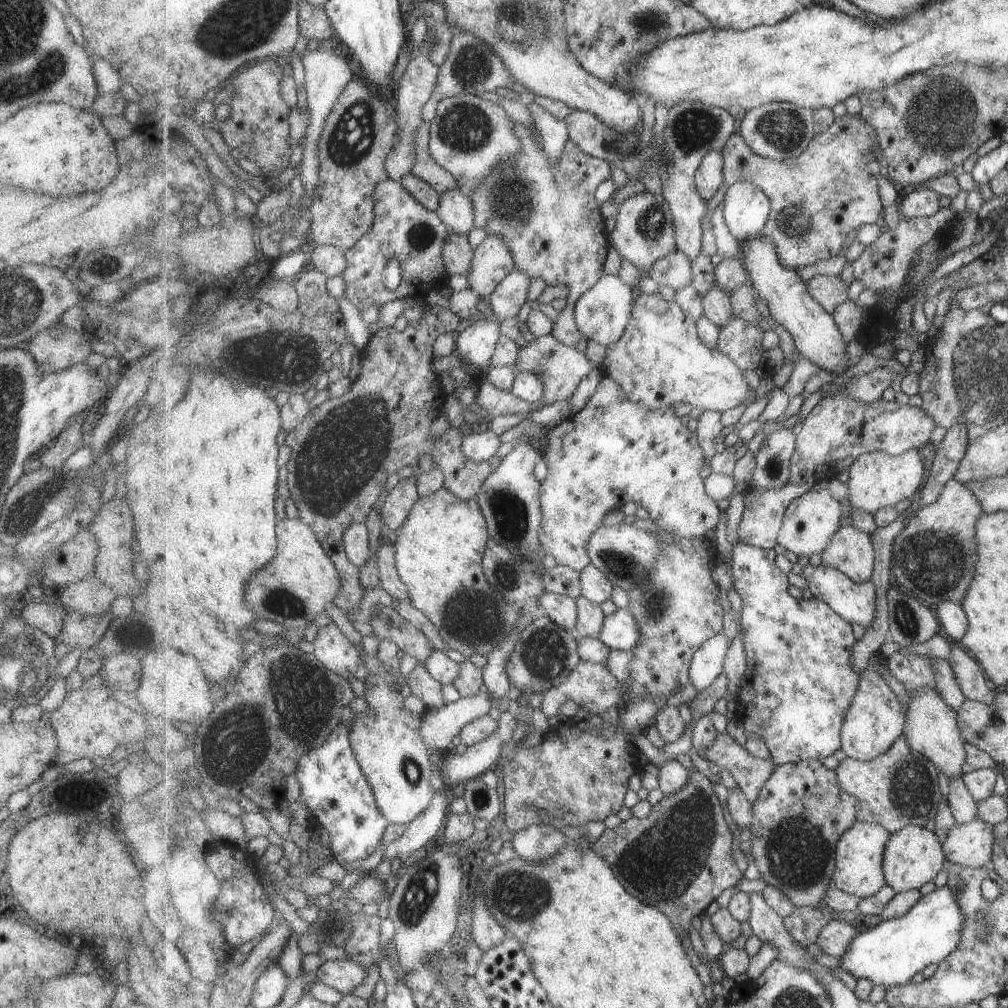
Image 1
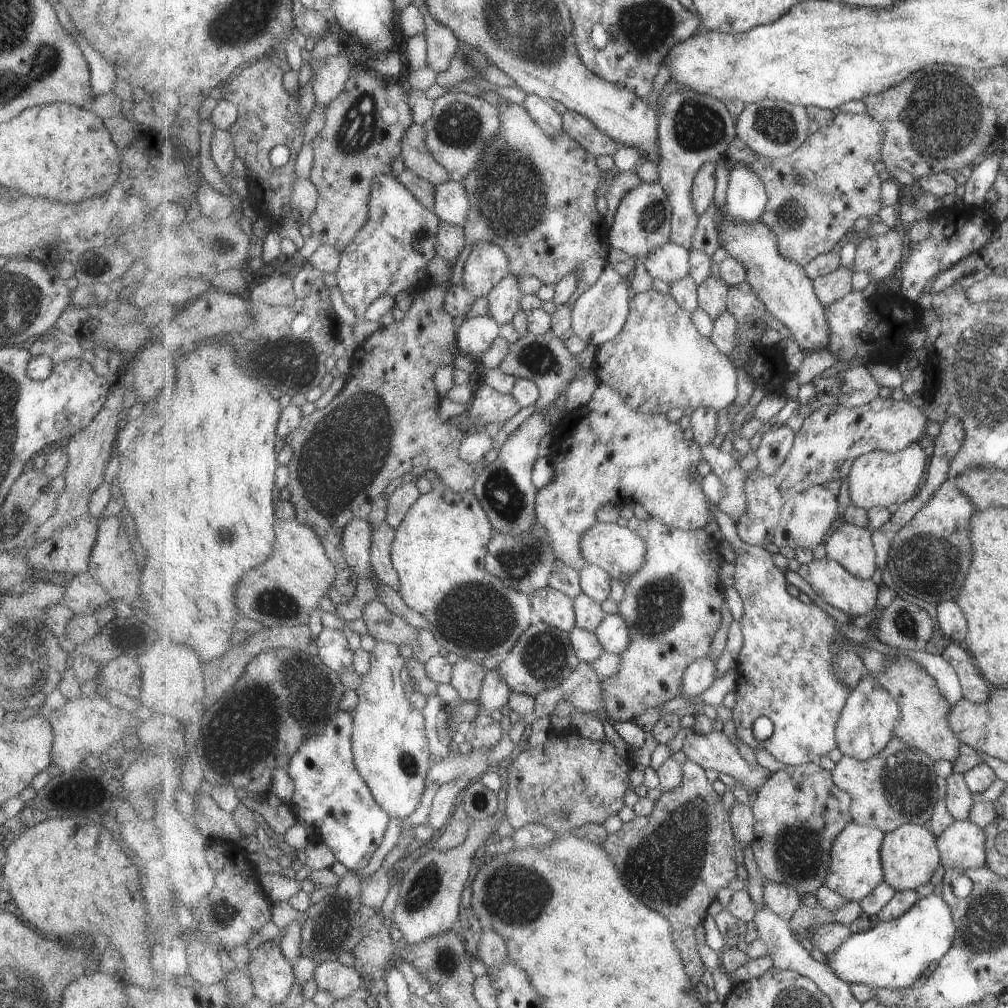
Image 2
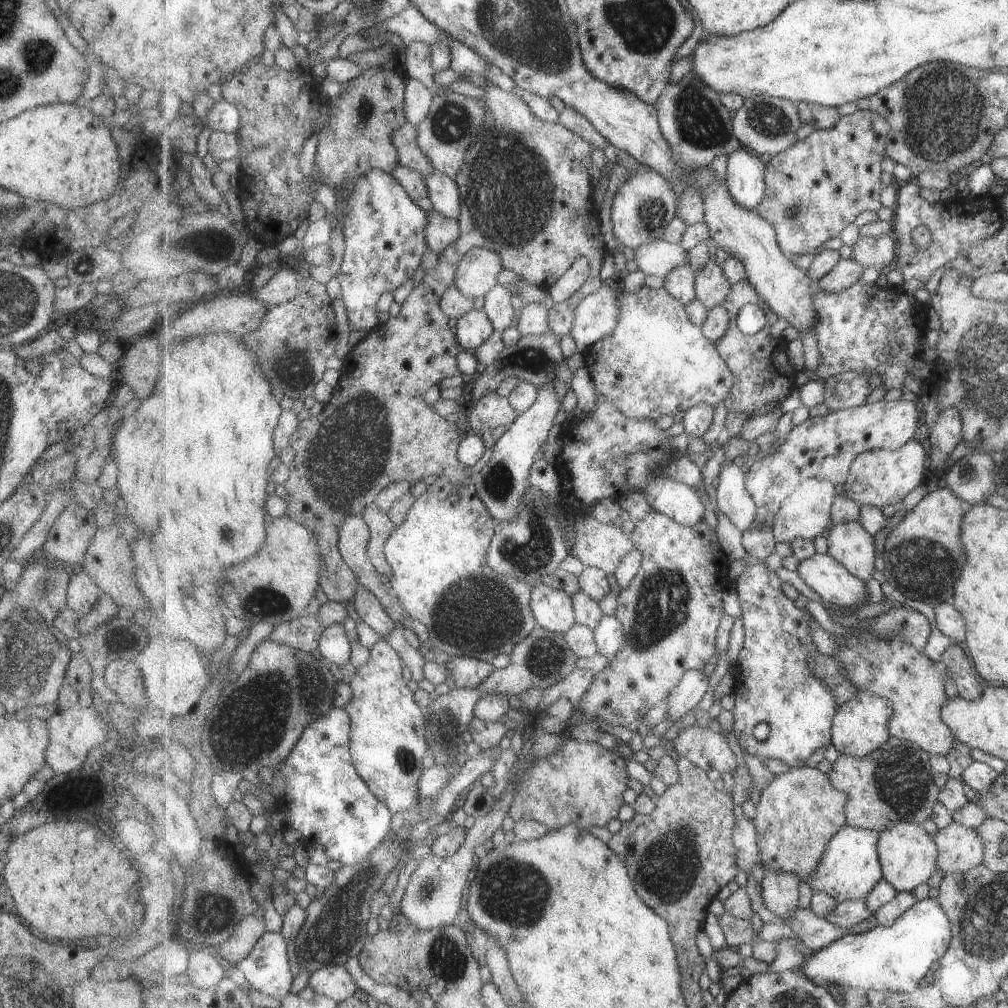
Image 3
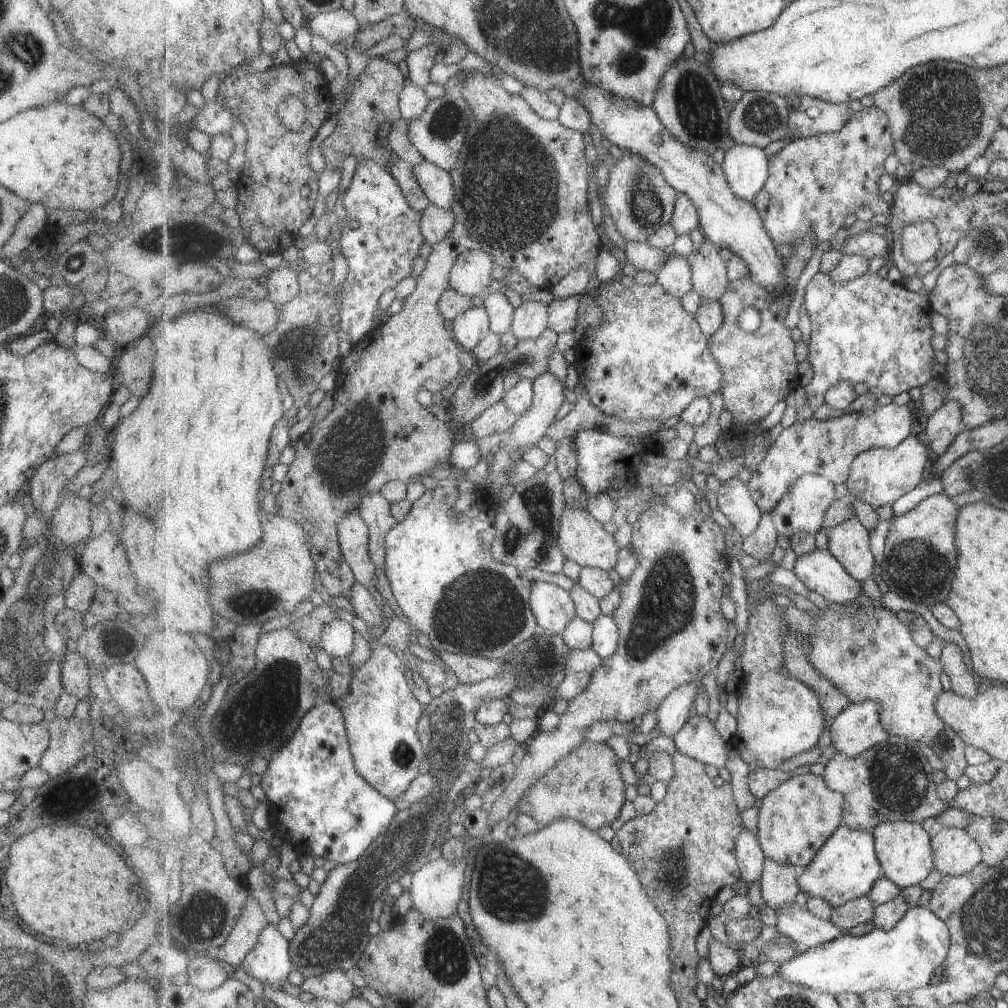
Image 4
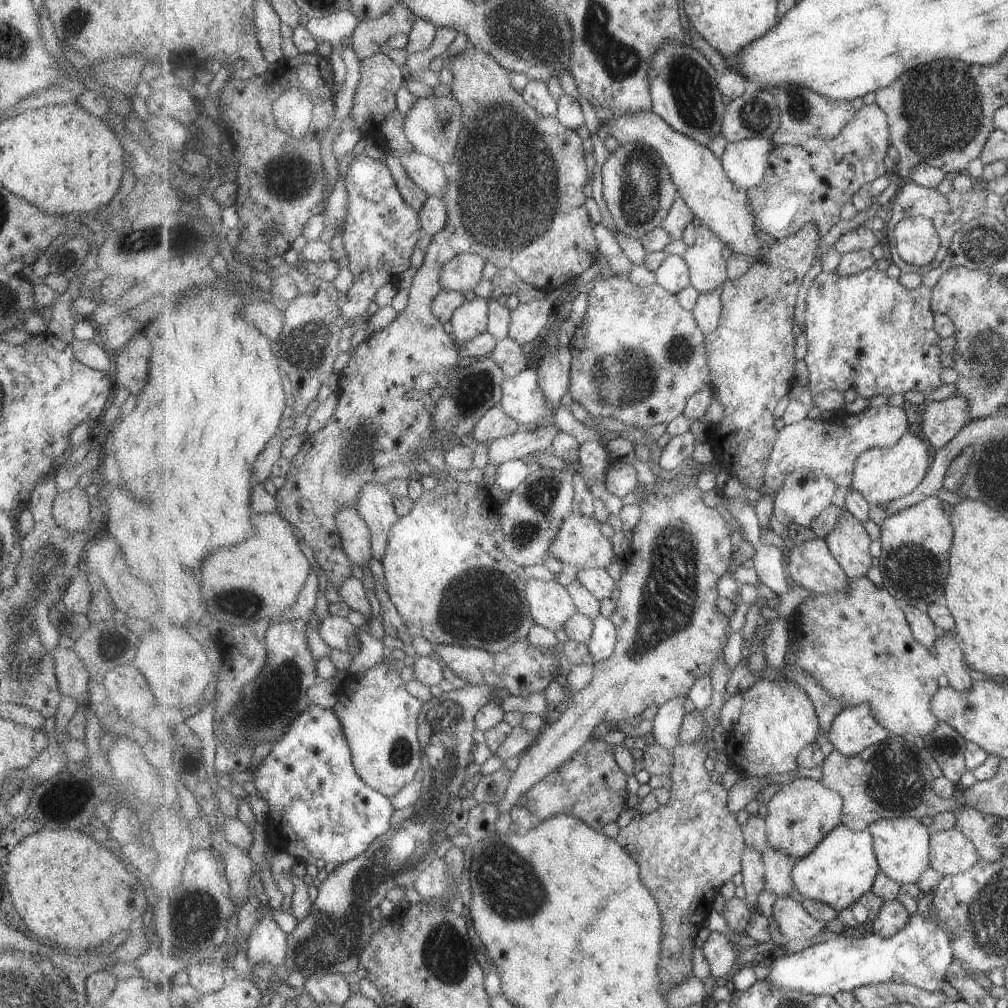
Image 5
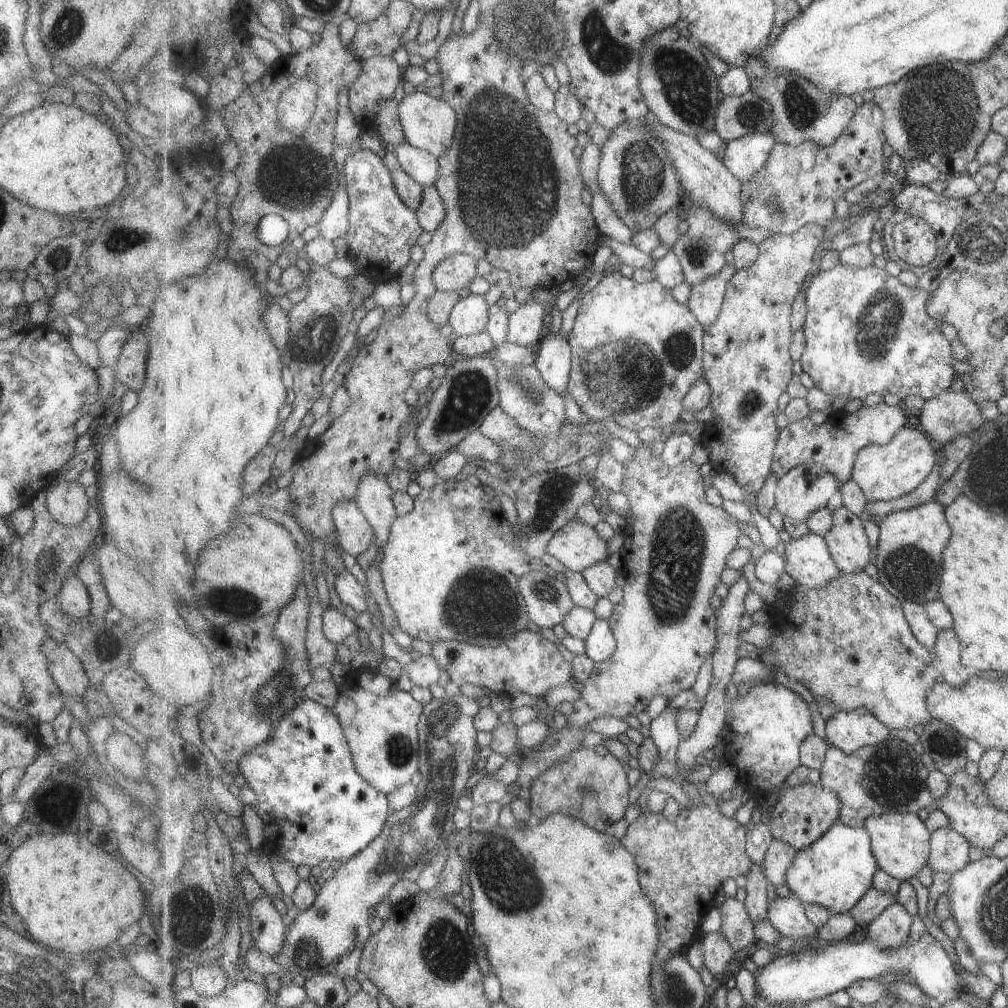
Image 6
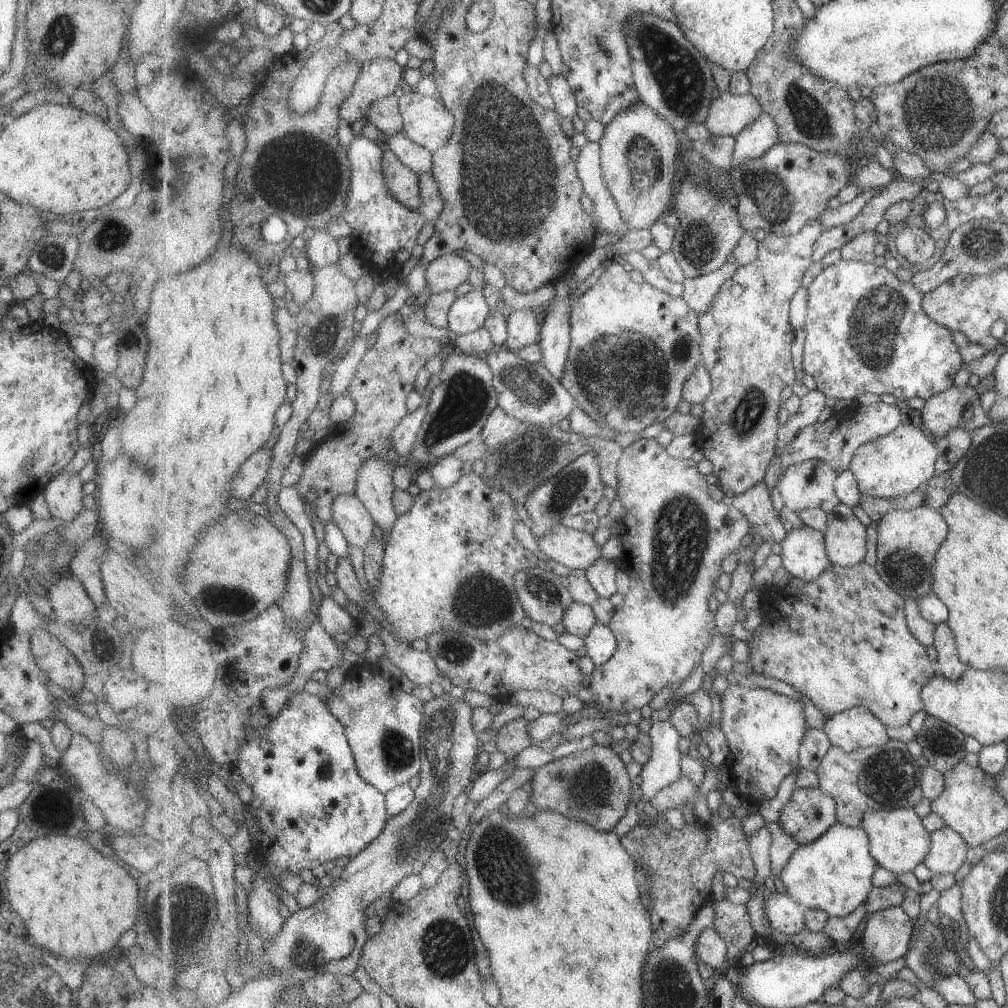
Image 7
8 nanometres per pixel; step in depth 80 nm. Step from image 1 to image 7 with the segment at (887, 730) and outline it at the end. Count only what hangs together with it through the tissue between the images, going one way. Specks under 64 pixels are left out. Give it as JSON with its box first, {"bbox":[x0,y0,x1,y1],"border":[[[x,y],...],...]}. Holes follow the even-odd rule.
{"bbox":[823,706,891,752],"border":[[[864,706],[829,715],[823,725],[832,744],[849,752],[887,744],[891,740],[887,727]]]}

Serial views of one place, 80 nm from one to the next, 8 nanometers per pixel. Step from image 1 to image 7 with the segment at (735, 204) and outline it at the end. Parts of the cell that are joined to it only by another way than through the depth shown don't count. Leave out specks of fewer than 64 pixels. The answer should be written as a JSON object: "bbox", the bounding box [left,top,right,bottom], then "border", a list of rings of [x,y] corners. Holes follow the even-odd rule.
{"bbox":[732,113,779,168],"border":[[[763,113],[760,119],[748,124],[736,136],[732,168],[740,167],[746,160],[765,154],[779,141],[778,124],[769,113]]]}

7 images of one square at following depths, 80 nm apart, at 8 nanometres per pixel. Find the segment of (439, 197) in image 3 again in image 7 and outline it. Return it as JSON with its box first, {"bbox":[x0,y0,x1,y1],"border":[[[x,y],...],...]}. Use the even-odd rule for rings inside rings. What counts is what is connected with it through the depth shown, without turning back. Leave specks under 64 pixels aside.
{"bbox":[388,132,434,178],"border":[[[405,132],[388,138],[388,146],[419,178],[425,173],[433,174],[434,154],[428,148],[413,142]]]}

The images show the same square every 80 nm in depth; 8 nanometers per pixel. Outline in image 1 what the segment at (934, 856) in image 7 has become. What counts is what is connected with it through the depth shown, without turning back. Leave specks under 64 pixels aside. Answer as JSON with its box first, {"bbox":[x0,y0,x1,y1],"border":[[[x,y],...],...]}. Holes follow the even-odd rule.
{"bbox":[942,818,993,869],"border":[[[975,818],[968,823],[955,823],[942,845],[953,865],[978,869],[990,866],[993,840],[993,827]]]}

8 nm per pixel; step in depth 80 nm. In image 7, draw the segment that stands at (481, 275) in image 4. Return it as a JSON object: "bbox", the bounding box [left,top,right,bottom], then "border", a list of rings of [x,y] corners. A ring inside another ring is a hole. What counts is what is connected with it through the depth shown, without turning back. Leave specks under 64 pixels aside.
{"bbox":[425,253,471,292],"border":[[[455,253],[444,254],[425,268],[425,279],[431,292],[453,291],[469,278],[471,264]]]}

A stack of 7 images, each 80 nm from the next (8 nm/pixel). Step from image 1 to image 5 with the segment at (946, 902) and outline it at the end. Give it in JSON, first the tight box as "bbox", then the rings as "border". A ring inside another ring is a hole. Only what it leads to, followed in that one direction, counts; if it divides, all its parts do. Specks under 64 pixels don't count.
{"bbox":[767,913,954,996],"border":[[[915,913],[910,918],[910,921],[905,928],[902,928],[899,933],[894,934],[891,938],[883,938],[880,934],[873,932],[872,934],[867,935],[863,938],[851,938],[839,934],[835,938],[823,941],[822,943],[813,943],[810,945],[802,946],[802,949],[796,953],[787,953],[786,955],[781,954],[781,956],[771,957],[771,970],[767,979],[774,987],[781,989],[782,991],[801,991],[807,993],[808,995],[831,995],[835,996],[841,991],[852,991],[853,989],[859,989],[863,985],[874,985],[887,981],[897,981],[898,983],[909,983],[910,985],[918,986],[920,989],[929,991],[930,993],[941,992],[941,991],[950,991],[948,988],[948,982],[945,980],[947,978],[947,968],[951,966],[954,958],[954,948],[952,946],[952,941],[949,940],[949,936],[945,933],[945,930],[942,930],[941,926],[932,921],[928,916],[925,918],[921,914]]]}

